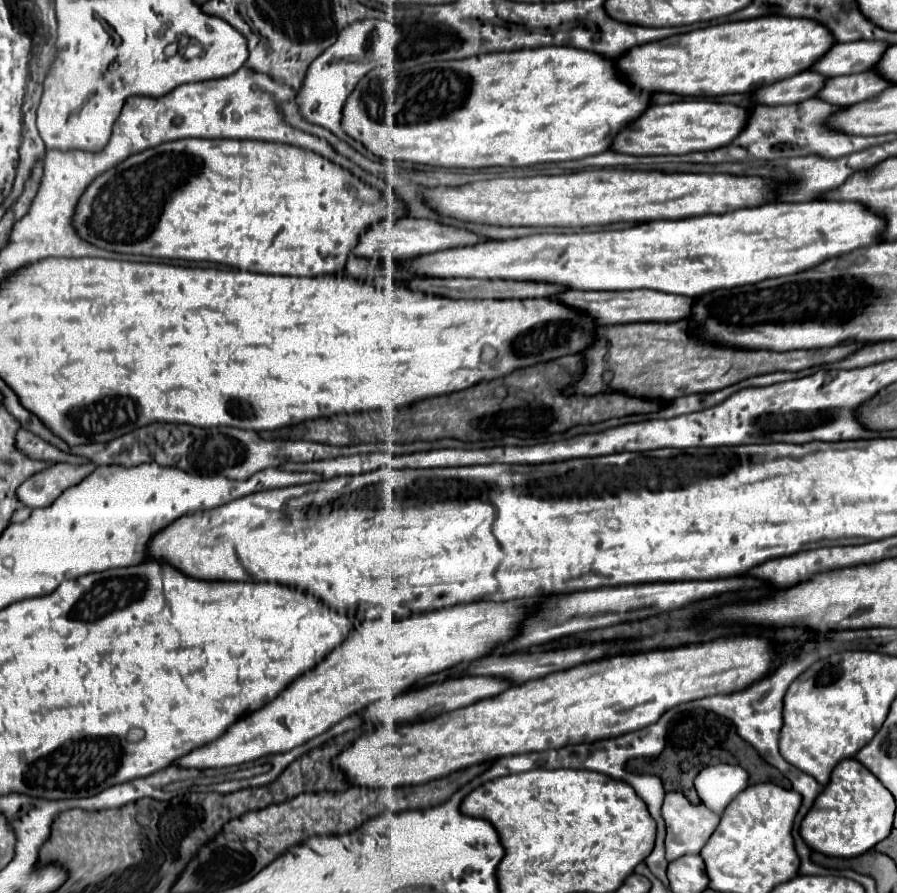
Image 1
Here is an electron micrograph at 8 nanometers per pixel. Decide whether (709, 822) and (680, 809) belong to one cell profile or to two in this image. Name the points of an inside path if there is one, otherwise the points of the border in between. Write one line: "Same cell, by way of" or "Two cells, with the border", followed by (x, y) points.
Same cell, by way of (696, 819)

